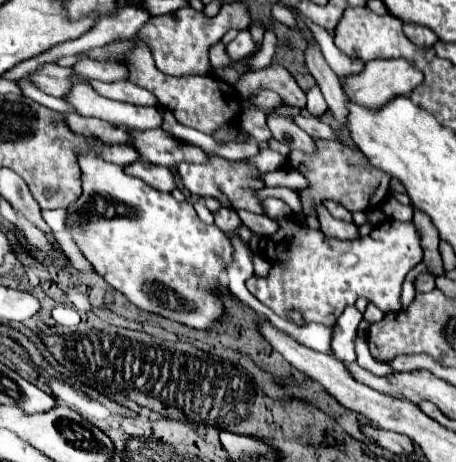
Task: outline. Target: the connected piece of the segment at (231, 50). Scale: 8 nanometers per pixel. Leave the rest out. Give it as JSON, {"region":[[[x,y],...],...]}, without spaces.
{"region":[[[241,31],[229,45],[227,45],[227,53],[233,59],[243,59],[247,55],[251,55],[259,45],[253,41],[249,31]]]}

